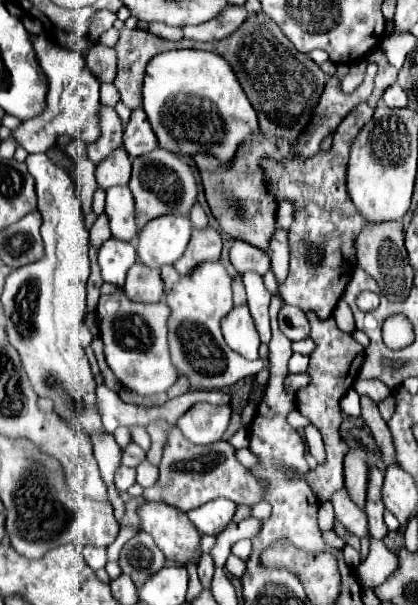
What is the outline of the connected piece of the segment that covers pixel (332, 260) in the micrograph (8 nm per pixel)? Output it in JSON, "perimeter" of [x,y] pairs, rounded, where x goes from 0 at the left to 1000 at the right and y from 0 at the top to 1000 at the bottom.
{"perimeter":[[[859,170],[847,180],[806,210],[797,243],[782,253],[758,253],[739,263],[691,260],[672,269],[634,263],[634,269],[624,269],[648,296],[648,319],[663,329],[696,329],[711,336],[711,355],[691,375],[696,438],[667,484],[687,504],[754,514],[763,527],[792,524],[844,455],[844,392],[868,379],[868,359],[849,349],[825,316],[825,276],[835,266],[835,243],[854,217],[892,193],[892,180],[878,170]]]}

